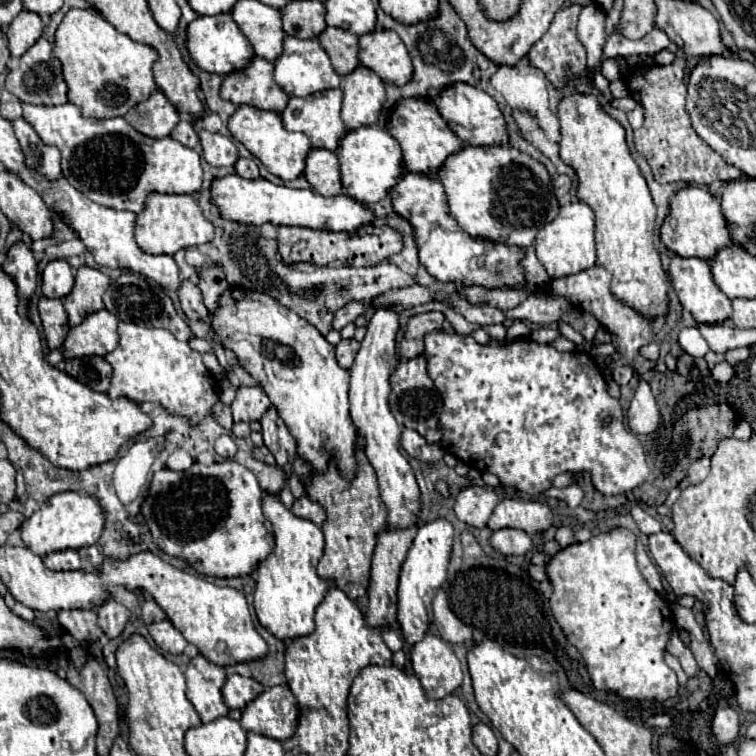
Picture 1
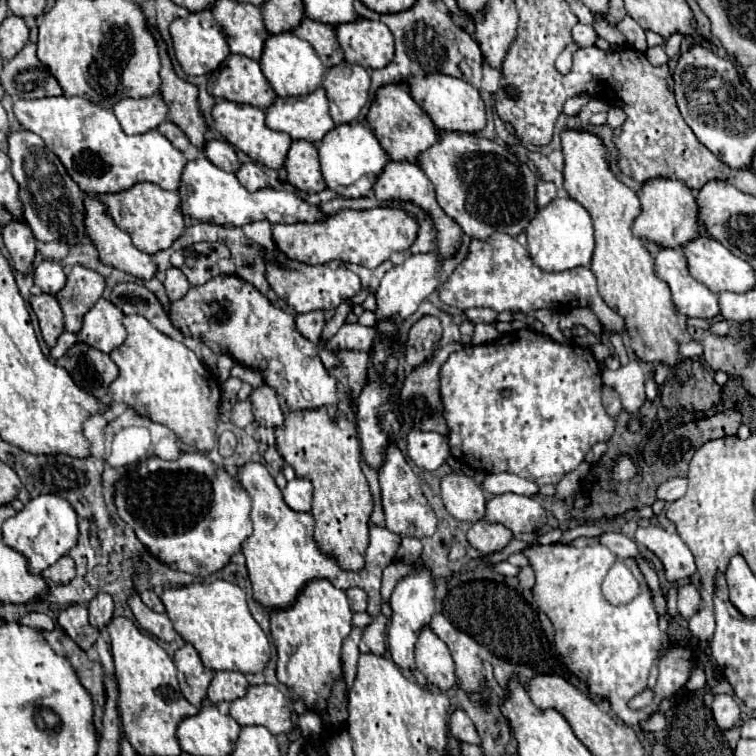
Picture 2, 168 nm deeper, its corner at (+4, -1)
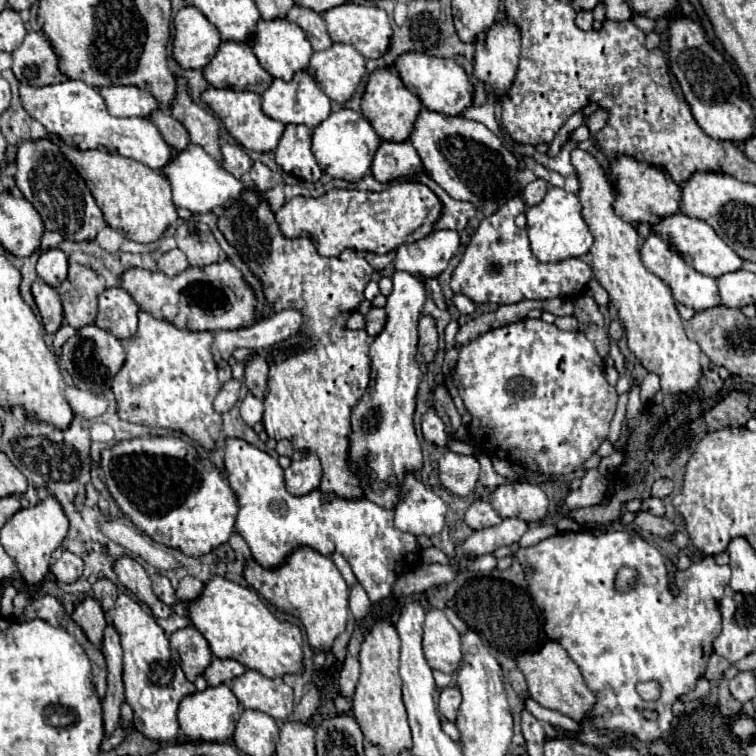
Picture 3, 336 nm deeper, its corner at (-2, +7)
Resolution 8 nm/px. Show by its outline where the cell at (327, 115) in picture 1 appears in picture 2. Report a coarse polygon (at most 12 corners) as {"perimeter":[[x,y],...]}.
{"perimeter":[[326,91],[276,97],[266,125],[310,143],[334,129]]}

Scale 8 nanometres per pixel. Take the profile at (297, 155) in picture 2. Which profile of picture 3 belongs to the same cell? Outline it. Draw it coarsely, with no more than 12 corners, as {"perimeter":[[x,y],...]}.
{"perimeter":[[286,125],[274,159],[286,173],[316,183],[312,129]]}

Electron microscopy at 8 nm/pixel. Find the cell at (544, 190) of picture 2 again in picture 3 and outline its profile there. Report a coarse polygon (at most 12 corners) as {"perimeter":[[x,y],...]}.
{"perimeter":[[536,179],[524,187],[526,205],[538,205],[548,193],[548,181]]}

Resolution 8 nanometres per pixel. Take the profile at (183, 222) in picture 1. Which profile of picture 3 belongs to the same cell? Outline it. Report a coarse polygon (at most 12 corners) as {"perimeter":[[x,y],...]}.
{"perimeter":[[60,149],[106,223],[154,243],[178,211],[160,171],[106,151]]}

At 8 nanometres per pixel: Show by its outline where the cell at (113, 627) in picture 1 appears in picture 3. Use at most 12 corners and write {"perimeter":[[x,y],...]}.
{"perimeter":[[108,579],[94,583],[94,599],[108,613],[116,603],[116,585]]}

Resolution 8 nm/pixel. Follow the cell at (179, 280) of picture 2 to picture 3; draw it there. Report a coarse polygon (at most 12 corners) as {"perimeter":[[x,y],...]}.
{"perimeter":[[180,249],[158,259],[158,269],[174,277],[188,269],[188,259]]}

